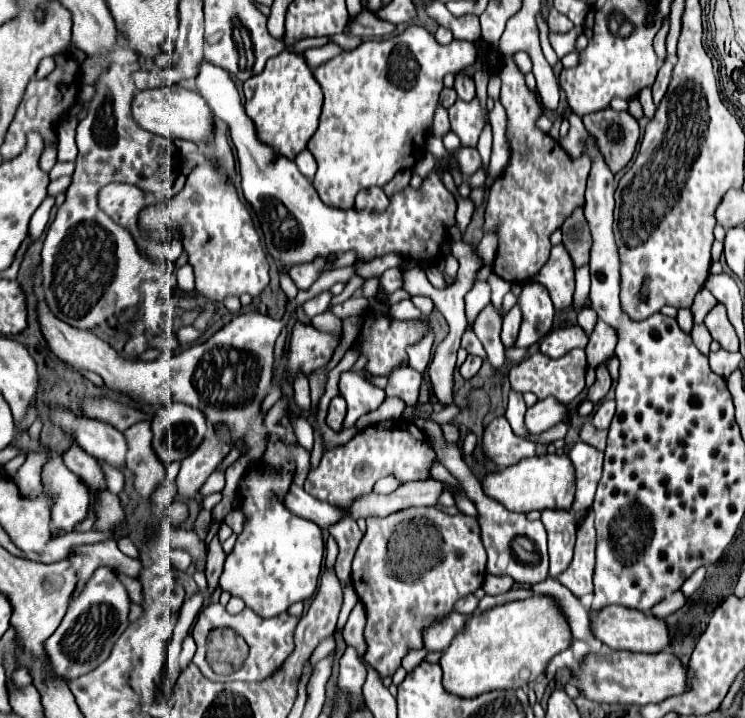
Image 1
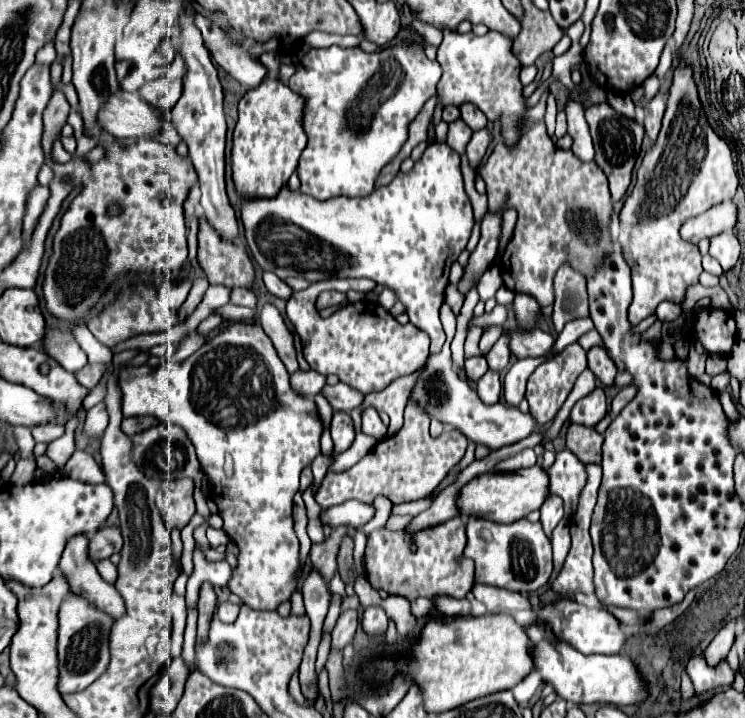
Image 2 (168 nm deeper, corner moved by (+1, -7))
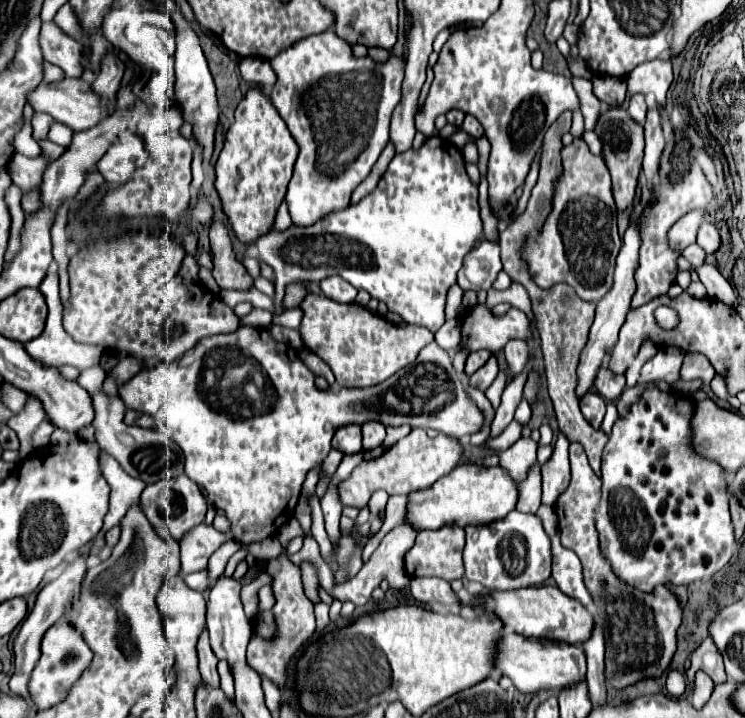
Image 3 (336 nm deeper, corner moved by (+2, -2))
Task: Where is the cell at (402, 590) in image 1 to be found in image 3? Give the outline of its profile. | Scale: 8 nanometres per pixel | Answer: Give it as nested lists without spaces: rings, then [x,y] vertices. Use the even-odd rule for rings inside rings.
[[[441,527],[435,531],[419,531],[415,545],[405,555],[405,571],[407,575],[429,575],[441,577],[445,581],[463,577],[463,547],[465,547],[465,531],[461,527]]]

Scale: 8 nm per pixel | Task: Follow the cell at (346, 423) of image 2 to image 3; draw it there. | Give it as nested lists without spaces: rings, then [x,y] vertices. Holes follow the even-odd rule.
[[[345,425],[337,429],[333,437],[333,449],[341,453],[359,453],[361,447],[361,427],[359,425]]]

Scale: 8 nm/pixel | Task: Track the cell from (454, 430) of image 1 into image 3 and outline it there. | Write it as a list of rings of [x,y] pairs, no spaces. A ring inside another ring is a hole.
[[[413,429],[405,439],[387,449],[379,459],[363,461],[347,481],[339,485],[341,503],[349,507],[365,507],[373,491],[385,489],[389,495],[407,495],[411,491],[431,487],[439,477],[447,475],[453,467],[459,465],[461,459],[461,443],[447,435],[437,435],[435,439],[427,437],[423,429]]]

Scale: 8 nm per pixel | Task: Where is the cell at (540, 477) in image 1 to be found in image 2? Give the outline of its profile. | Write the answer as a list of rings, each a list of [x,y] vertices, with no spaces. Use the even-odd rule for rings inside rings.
[[[538,464],[532,468],[524,468],[524,470],[516,470],[516,472],[486,472],[484,476],[478,476],[476,480],[468,482],[462,490],[460,490],[460,498],[458,498],[458,506],[460,506],[460,514],[468,516],[480,516],[480,518],[488,518],[492,522],[516,522],[524,516],[528,516],[534,510],[540,510],[540,506],[544,504],[546,496],[550,496],[550,488],[548,488],[548,472],[544,468],[540,468]]]

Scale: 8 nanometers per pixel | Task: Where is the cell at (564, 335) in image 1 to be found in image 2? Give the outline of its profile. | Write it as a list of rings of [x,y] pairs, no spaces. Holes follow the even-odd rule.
[[[510,328],[510,350],[518,358],[540,358],[540,356],[550,356],[554,348],[554,336],[542,332],[540,328],[532,332],[522,332],[516,328]]]

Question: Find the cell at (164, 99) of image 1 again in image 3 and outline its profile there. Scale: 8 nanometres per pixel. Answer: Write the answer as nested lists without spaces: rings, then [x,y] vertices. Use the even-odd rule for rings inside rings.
[[[61,79],[57,83],[41,83],[37,91],[27,95],[27,103],[33,107],[35,113],[47,113],[55,121],[71,127],[73,131],[85,131],[99,125],[105,117],[103,113],[103,99],[91,91],[91,85],[83,79]]]

